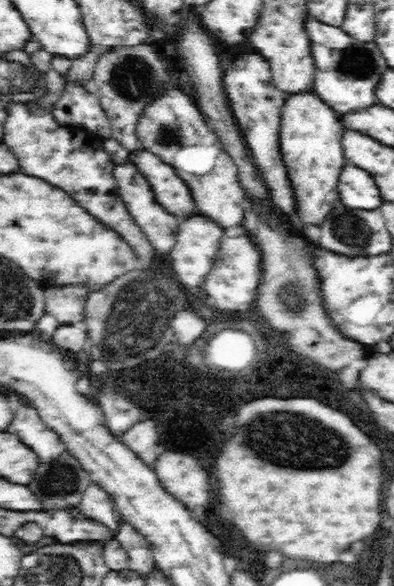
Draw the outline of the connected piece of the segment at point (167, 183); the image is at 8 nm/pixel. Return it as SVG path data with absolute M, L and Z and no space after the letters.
M143 149L138 151L131 153L132 163L149 181L157 201L173 215L193 215L196 205L191 187L159 155Z

